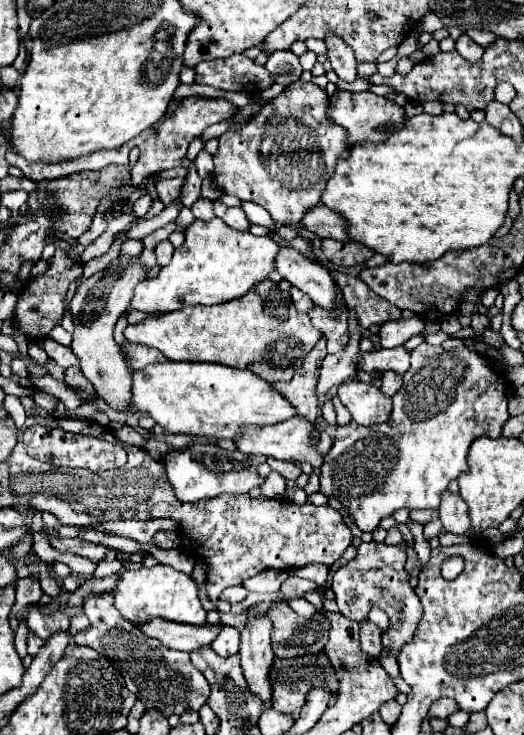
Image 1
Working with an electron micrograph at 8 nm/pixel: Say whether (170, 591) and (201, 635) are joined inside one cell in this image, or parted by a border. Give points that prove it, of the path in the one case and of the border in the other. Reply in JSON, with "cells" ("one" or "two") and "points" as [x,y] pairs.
{"cells":"two","points":[[138,626],[140,622],[153,617],[196,626],[204,626],[207,623]]}

